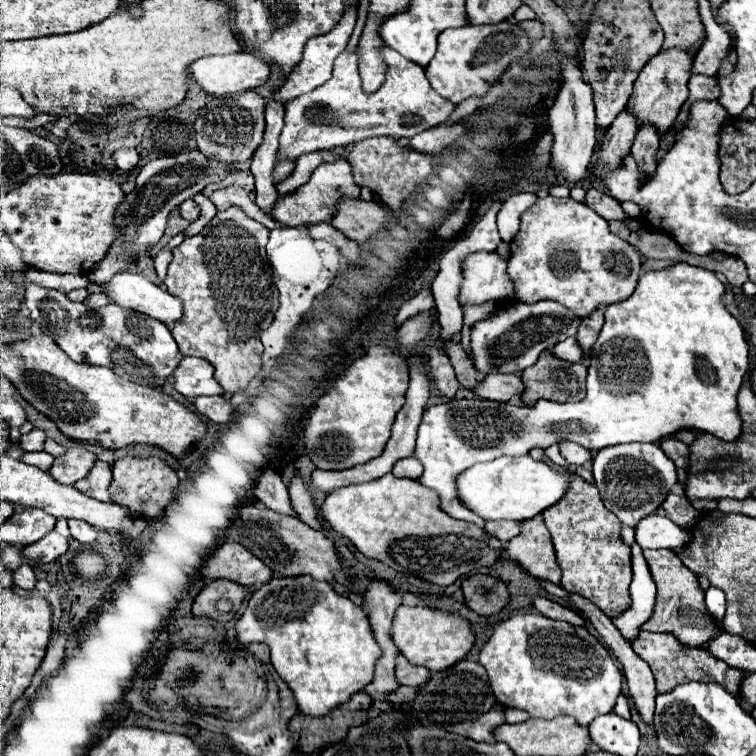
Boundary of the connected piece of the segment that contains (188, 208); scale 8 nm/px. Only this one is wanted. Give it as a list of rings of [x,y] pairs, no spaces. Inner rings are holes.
[[[186,199],[184,205],[180,205],[178,209],[180,209],[180,215],[182,215],[184,219],[188,219],[188,221],[198,219],[198,215],[200,215],[200,207],[198,207],[192,199]]]

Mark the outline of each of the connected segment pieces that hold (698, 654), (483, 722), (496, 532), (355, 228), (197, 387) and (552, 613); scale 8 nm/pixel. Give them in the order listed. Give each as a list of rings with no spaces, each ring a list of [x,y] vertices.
[[[640,631],[640,635],[636,639],[632,639],[632,649],[650,665],[650,669],[652,669],[652,673],[656,677],[658,693],[666,693],[670,689],[674,689],[676,685],[694,679],[694,681],[718,681],[720,685],[724,685],[724,689],[728,689],[732,695],[736,695],[740,679],[744,677],[742,671],[738,671],[734,667],[728,667],[724,661],[712,657],[706,649],[696,649],[696,647],[680,645],[668,633]]]
[[[490,709],[488,713],[480,715],[474,721],[462,721],[462,723],[456,723],[454,727],[446,727],[446,729],[454,731],[454,733],[460,733],[464,737],[470,737],[474,741],[494,741],[492,739],[492,729],[498,727],[500,723],[504,723],[502,713],[496,711],[496,709]]]
[[[486,521],[484,531],[502,543],[508,543],[512,539],[512,535],[518,535],[518,531],[520,531],[518,525],[520,525],[518,521]]]
[[[342,197],[336,205],[332,225],[338,231],[342,231],[348,239],[364,243],[378,229],[386,225],[386,219],[388,219],[388,211],[376,201]]]
[[[182,357],[172,377],[174,377],[174,389],[184,397],[224,393],[214,379],[214,367],[200,357]]]
[[[536,597],[536,599],[532,601],[532,605],[536,607],[538,613],[542,613],[542,615],[546,615],[546,617],[550,617],[550,619],[568,621],[568,623],[572,623],[572,625],[584,625],[584,619],[582,619],[576,611],[572,611],[572,609],[568,609],[568,607],[562,607],[562,605],[558,605],[558,603],[554,603],[554,601],[546,599],[546,597]]]

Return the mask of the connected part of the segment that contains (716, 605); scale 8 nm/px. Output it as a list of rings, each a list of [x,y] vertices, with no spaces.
[[[710,587],[706,591],[706,607],[708,607],[708,613],[712,615],[712,619],[716,623],[722,621],[724,617],[724,611],[726,611],[726,599],[724,599],[724,593],[716,587]]]

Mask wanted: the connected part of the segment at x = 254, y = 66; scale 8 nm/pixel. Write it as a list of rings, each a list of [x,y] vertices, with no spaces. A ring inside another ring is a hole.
[[[234,53],[234,55],[216,55],[216,57],[202,57],[190,63],[188,67],[188,83],[196,83],[202,93],[212,97],[226,97],[236,95],[246,89],[254,89],[262,85],[270,75],[270,65],[250,53]]]

